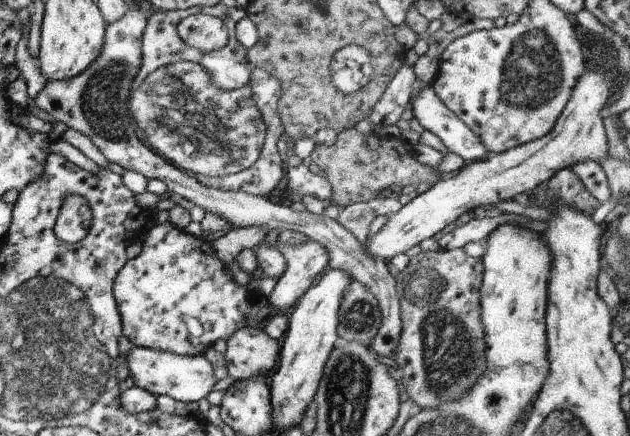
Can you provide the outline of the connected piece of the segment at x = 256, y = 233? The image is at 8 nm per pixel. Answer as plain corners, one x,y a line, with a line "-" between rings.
261,226
231,229
221,238
211,242
214,255
228,268
229,262
233,262
243,248
256,248
264,240
267,232

